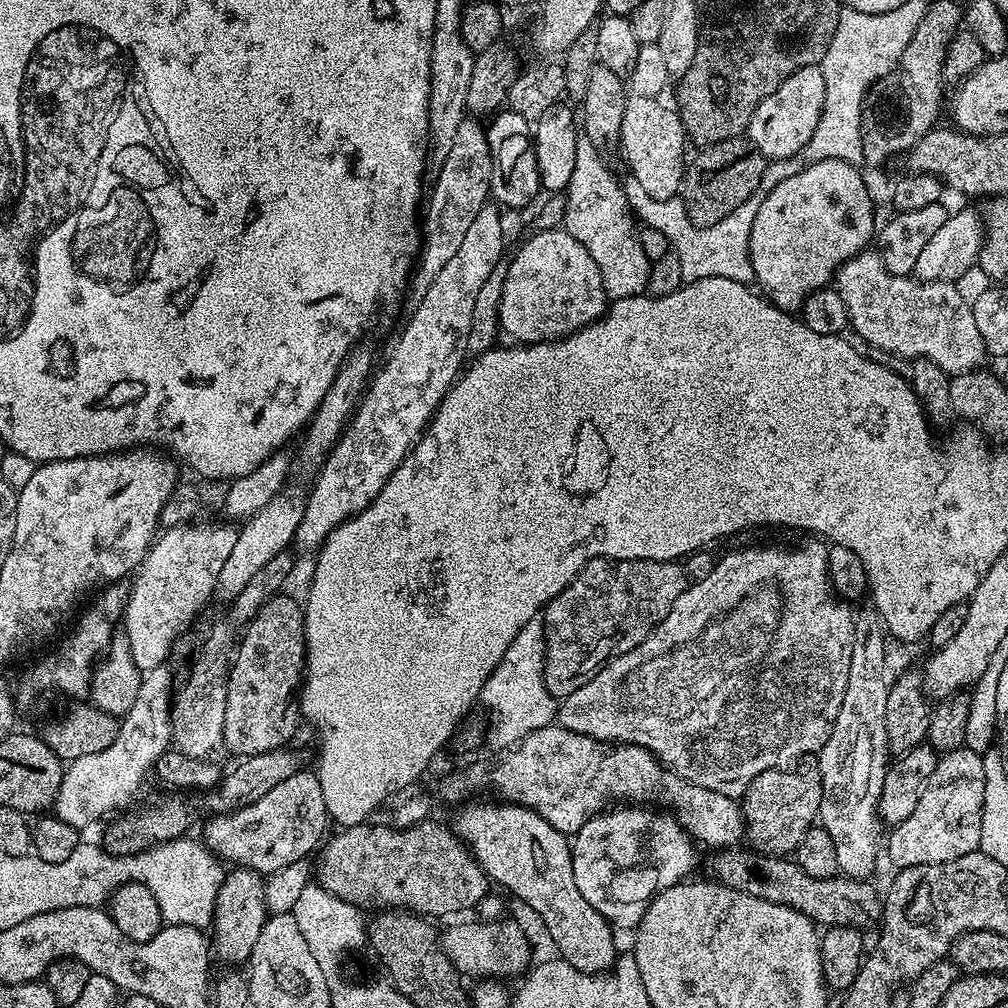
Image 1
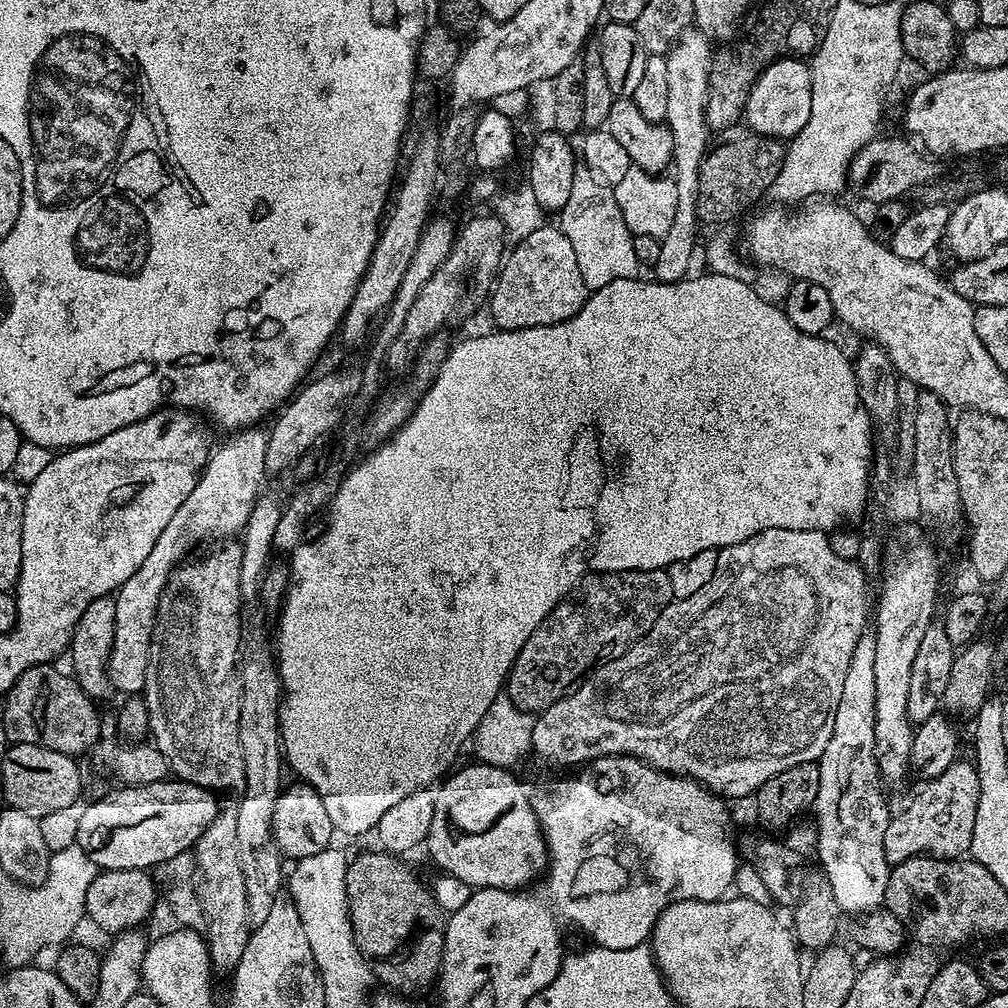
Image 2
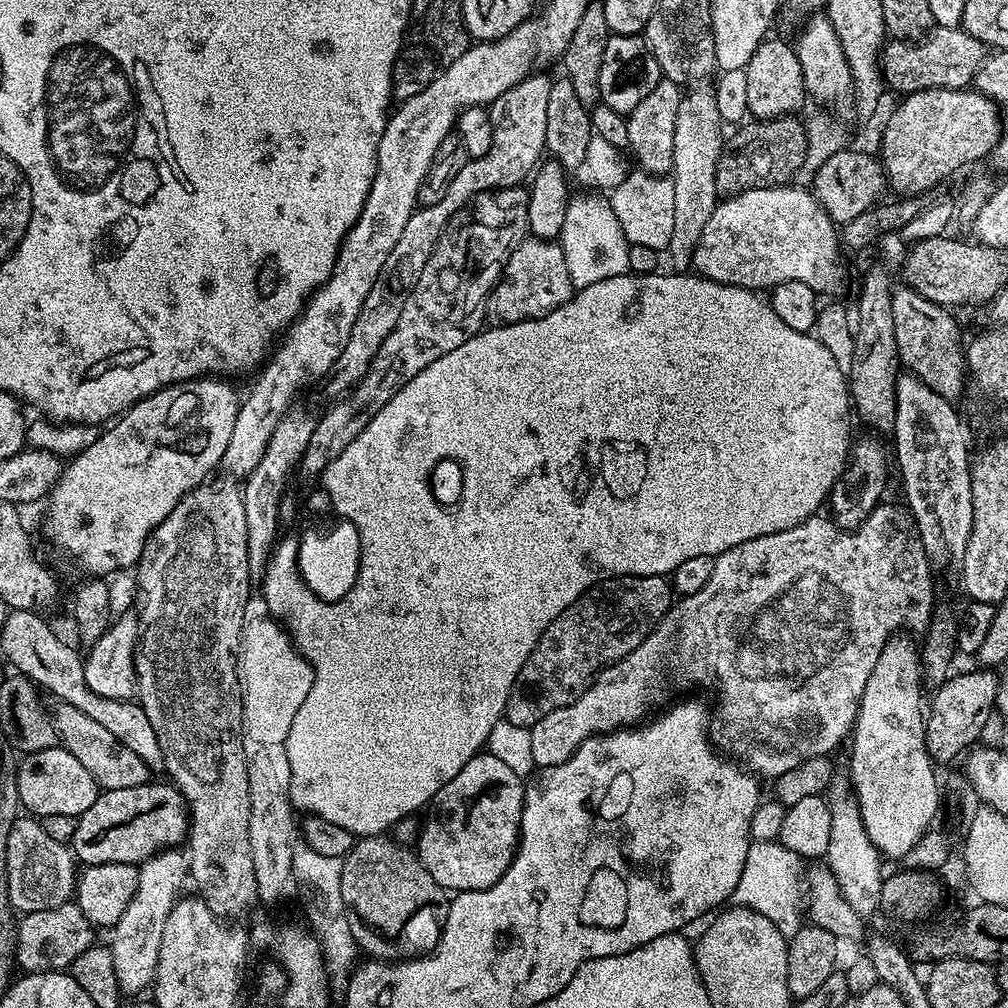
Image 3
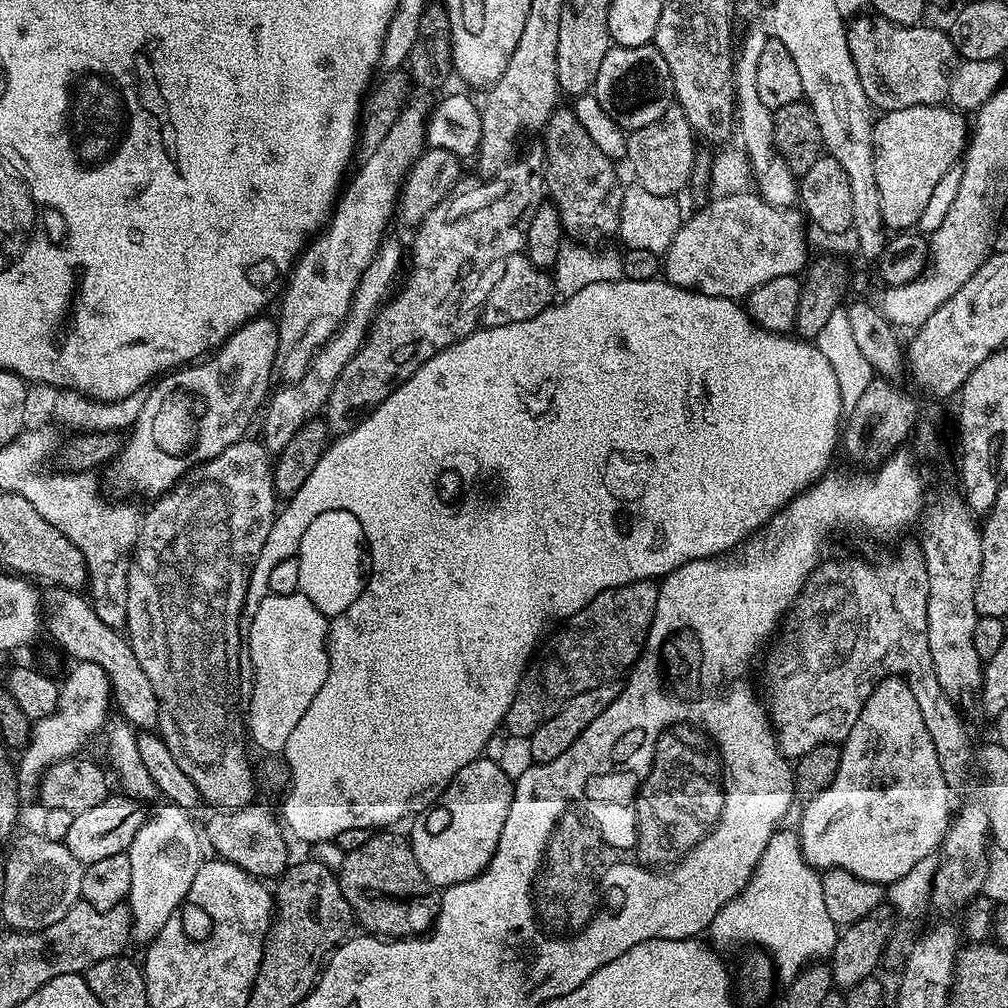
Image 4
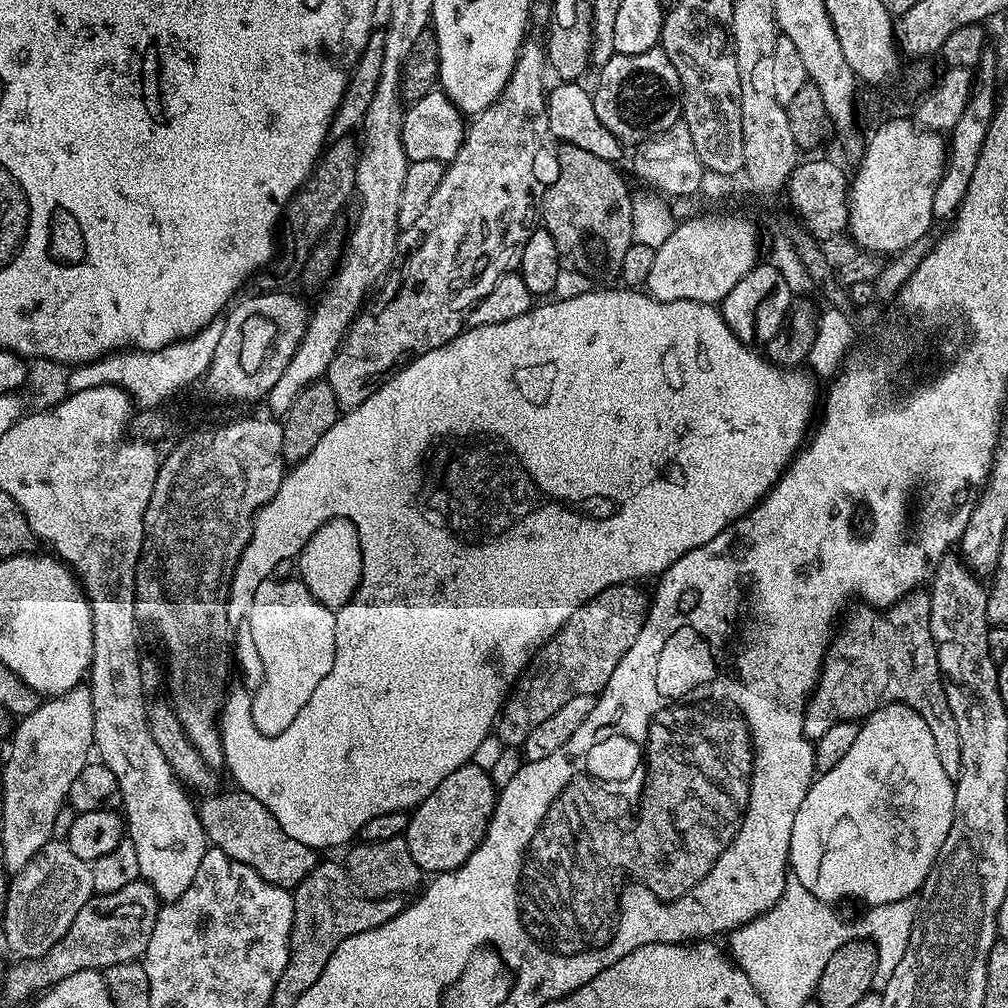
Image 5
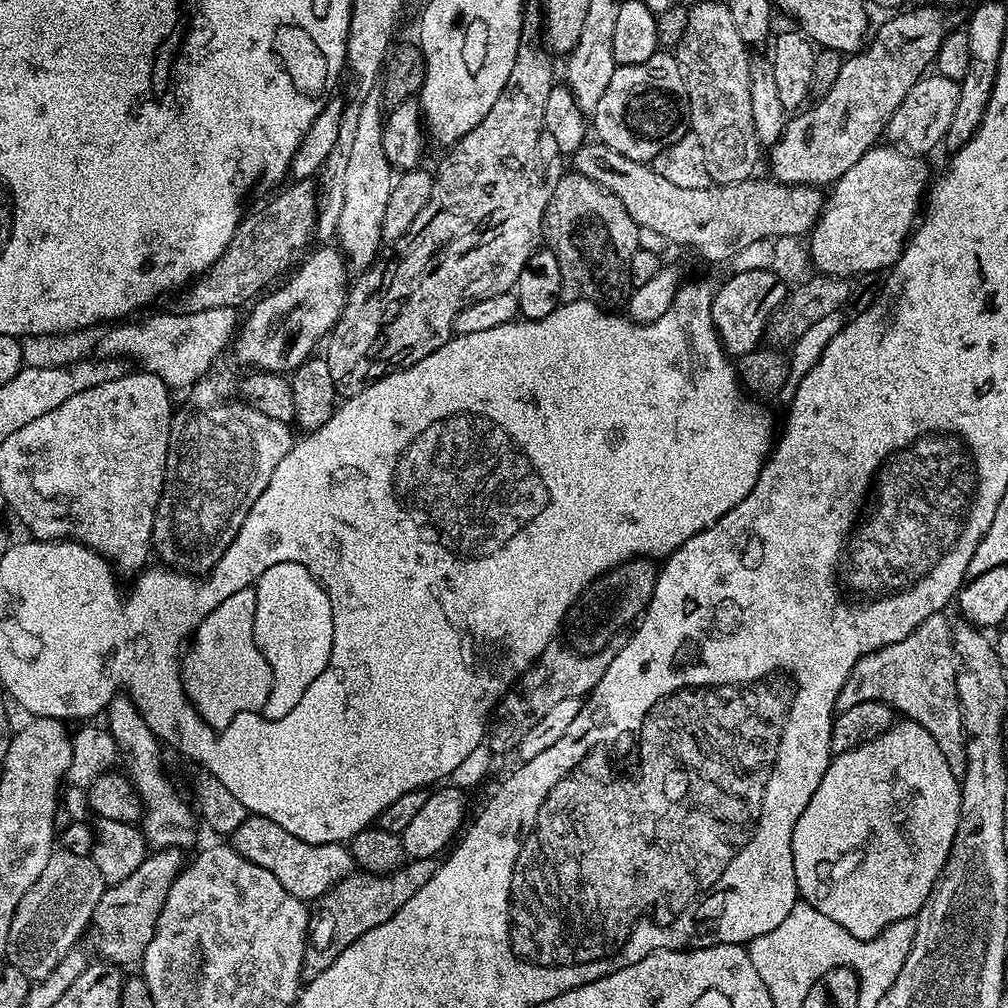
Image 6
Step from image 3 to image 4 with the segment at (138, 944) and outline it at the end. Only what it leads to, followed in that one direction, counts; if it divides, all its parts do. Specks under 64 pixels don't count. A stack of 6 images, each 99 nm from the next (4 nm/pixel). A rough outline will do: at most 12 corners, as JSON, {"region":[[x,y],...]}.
{"region":[[161,803],[128,847],[132,940],[147,945],[202,863],[202,832]]}

